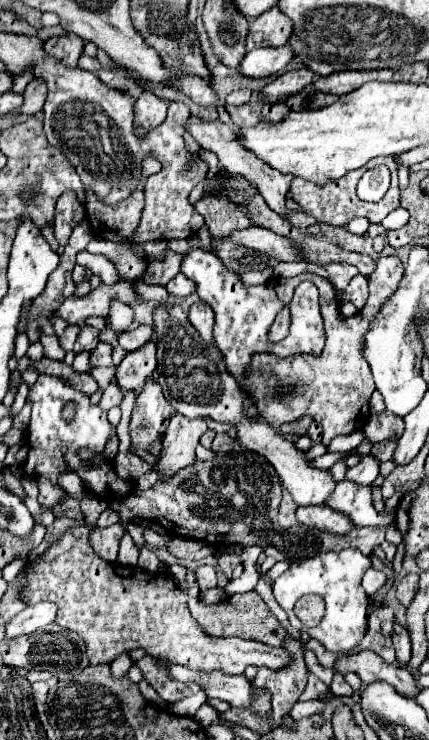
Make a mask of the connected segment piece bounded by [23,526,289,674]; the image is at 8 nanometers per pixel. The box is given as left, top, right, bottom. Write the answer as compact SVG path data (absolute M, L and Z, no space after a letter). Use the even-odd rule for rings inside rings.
M75 526L67 530L47 552L45 558L37 564L31 564L35 570L29 574L29 582L23 590L23 600L27 604L37 604L41 600L51 600L57 604L57 624L81 634L87 646L89 666L109 664L113 662L123 650L143 648L147 654L155 658L165 658L173 664L183 664L185 668L197 672L223 672L223 674L243 674L249 664L281 668L289 662L289 656L283 648L273 648L263 642L255 640L239 640L239 638L217 638L207 636L195 624L193 616L187 612L187 600L193 594L199 594L199 586L195 582L195 574L189 570L183 582L175 582L169 574L149 574L139 570L137 566L123 566L123 564L109 564L103 562L89 544L89 528Z

